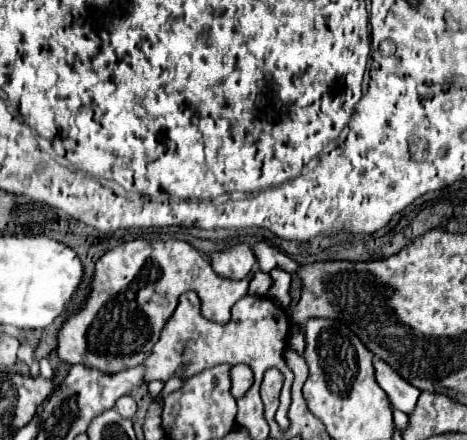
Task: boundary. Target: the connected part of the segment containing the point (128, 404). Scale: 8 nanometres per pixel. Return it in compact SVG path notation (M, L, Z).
M122 396L122 398L118 398L116 400L116 410L120 412L120 416L124 416L124 418L132 418L134 414L136 414L136 402L134 402L134 398L132 396Z

